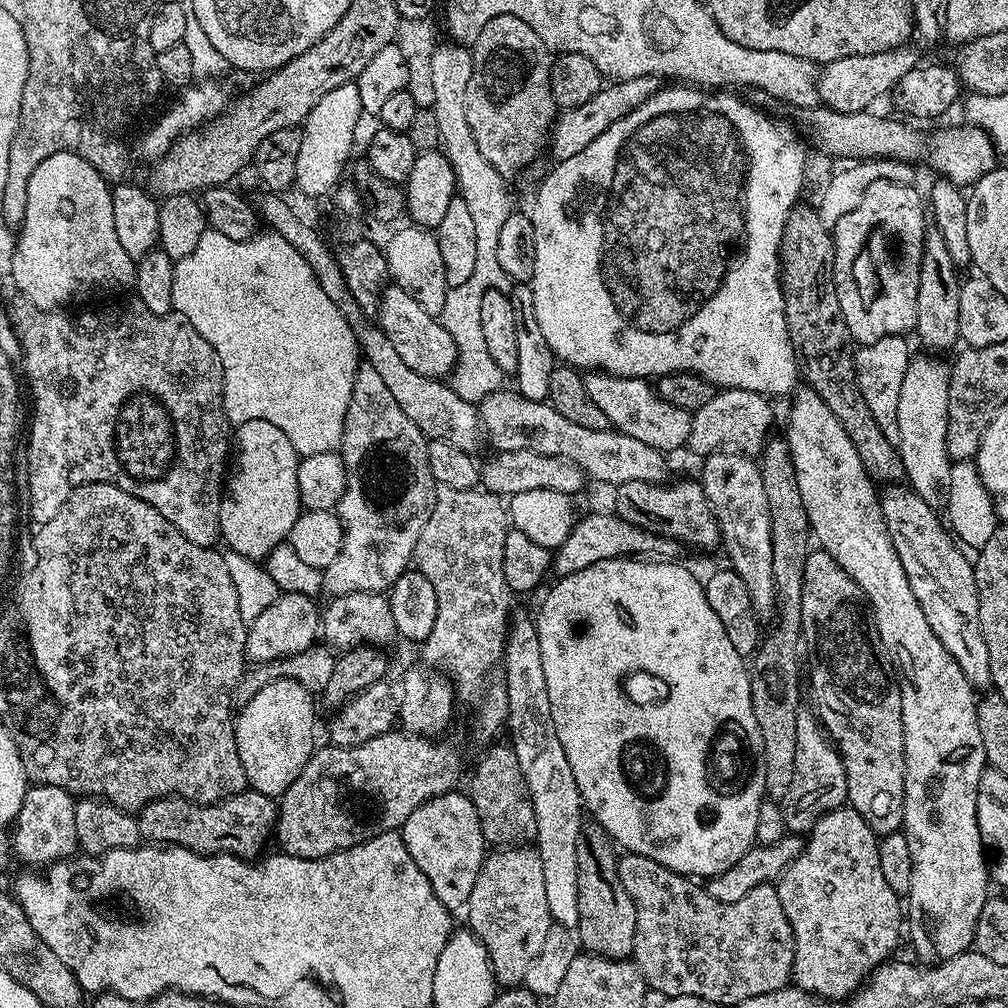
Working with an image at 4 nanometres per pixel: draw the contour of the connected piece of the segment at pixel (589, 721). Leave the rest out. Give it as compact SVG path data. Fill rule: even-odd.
M616 556L613 560L603 560L594 562L594 566L586 566L586 570L578 570L569 576L559 577L556 585L544 596L544 601L540 604L540 613L535 613L534 619L536 629L538 630L538 646L542 646L542 671L546 674L546 694L550 694L550 714L554 718L554 730L558 730L558 742L562 742L562 750L566 750L566 758L570 762L570 770L574 770L574 782L578 782L580 799L583 807L586 809L593 821L606 830L606 834L614 841L624 852L633 852L642 854L646 858L654 858L662 866L670 870L679 872L681 876L689 878L711 878L730 870L742 854L746 854L749 848L753 847L756 839L755 827L758 825L758 799L756 795L761 795L766 786L766 770L764 769L764 751L762 750L762 730L758 730L758 718L754 718L754 706L750 698L750 668L746 663L745 657L734 650L730 637L726 635L726 629L722 627L722 621L714 610L710 610L710 602L706 602L704 585L701 577L696 577L688 568L683 568L683 563L669 562L659 558L629 558L627 556Z

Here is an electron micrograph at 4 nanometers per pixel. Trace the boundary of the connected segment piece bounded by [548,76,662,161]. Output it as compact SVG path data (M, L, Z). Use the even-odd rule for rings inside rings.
M643 76L619 82L608 82L589 101L578 107L561 111L550 129L548 140L549 149L552 148L552 152L556 156L554 158L561 161L580 154L590 142L598 138L598 135L610 130L610 126L614 126L614 122L626 118L626 114L630 114L638 106L642 106L642 102L649 100L655 92L660 91L661 87L662 80L659 76Z

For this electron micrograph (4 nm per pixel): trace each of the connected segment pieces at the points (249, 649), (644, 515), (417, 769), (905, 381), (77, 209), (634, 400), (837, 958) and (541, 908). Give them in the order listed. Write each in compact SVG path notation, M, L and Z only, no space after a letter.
M281 591L266 610L255 613L248 624L245 657L252 664L270 662L298 654L317 643L322 632L322 608L311 596Z
M695 479L674 480L659 484L626 482L619 485L615 489L616 515L642 530L677 540L682 546L688 547L689 544L692 548L717 547L720 544L720 527L702 486Z
M393 730L370 742L358 746L317 747L306 762L302 774L286 789L278 800L274 840L280 843L279 851L285 856L322 858L366 842L383 832L403 829L406 818L430 798L453 791L460 780L464 760L452 744L435 744L435 739Z
M913 355L906 366L906 378L902 378L902 391L898 397L898 451L904 467L907 487L922 498L933 510L940 510L948 503L950 494L950 470L953 461L948 458L946 430L948 429L948 373L947 367L935 364L928 356Z
M59 152L50 154L38 166L34 166L34 174L30 174L30 182L26 186L26 214L24 221L18 225L18 235L15 237L16 249L14 250L14 266L12 267L11 283L16 283L15 291L24 296L34 306L47 308L49 310L64 310L69 306L67 304L80 304L83 300L92 300L95 296L108 296L111 292L124 292L133 287L136 282L136 261L126 250L122 250L122 245L118 243L118 234L114 231L114 206L112 205L112 188L109 181L104 179L98 170L86 158L82 158L73 152Z
M599 370L585 371L583 378L586 394L590 394L593 402L598 402L615 431L630 438L638 438L638 442L646 442L646 446L665 454L676 452L687 445L692 413L678 406L670 406L670 402L663 400L647 379L639 376L615 376Z
M850 806L835 808L827 812L813 826L812 831L807 833L802 854L798 854L798 858L794 858L792 865L781 874L776 884L776 893L782 902L782 910L786 910L786 918L794 930L794 966L792 967L792 980L794 981L795 987L800 988L803 992L809 992L811 996L825 1000L843 1000L851 996L857 988L861 987L867 981L868 977L871 976L873 970L879 964L885 963L893 955L891 952L895 950L900 936L902 940L902 900L901 897L894 894L894 890L890 890L890 886L882 874L882 866L878 863L879 845L880 842L876 832L870 830L866 818L862 818L862 814L858 814L858 810L854 810Z
M500 846L489 851L480 867L478 882L470 890L467 912L467 927L486 946L497 985L504 988L523 985L526 970L538 958L554 923L546 902L542 858L535 847Z

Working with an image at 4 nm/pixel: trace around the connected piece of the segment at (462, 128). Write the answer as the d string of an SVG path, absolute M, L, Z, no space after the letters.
M455 42L447 43L437 43L430 58L430 78L427 81L432 87L430 106L438 118L440 148L445 158L452 163L458 199L466 202L467 208L470 209L470 218L474 222L474 254L478 258L474 262L474 274L470 274L468 281L462 282L462 286L448 289L446 302L442 306L438 319L443 324L446 334L450 334L450 338L454 338L454 346L456 347L456 366L450 373L451 388L462 398L479 402L486 399L490 393L501 391L503 384L500 383L506 380L506 373L500 369L498 362L494 362L494 358L490 358L490 350L486 350L486 337L482 335L481 303L482 294L486 294L486 290L505 283L506 277L502 266L498 266L498 237L506 218L510 218L510 214L514 211L514 204L508 197L508 188L504 185L507 184L505 177L500 176L498 170L494 170L494 166L490 166L490 162L486 162L482 150L478 150L478 142L474 142L474 133L470 131L470 122L466 122L466 86L470 86L470 74L474 70L471 47Z

